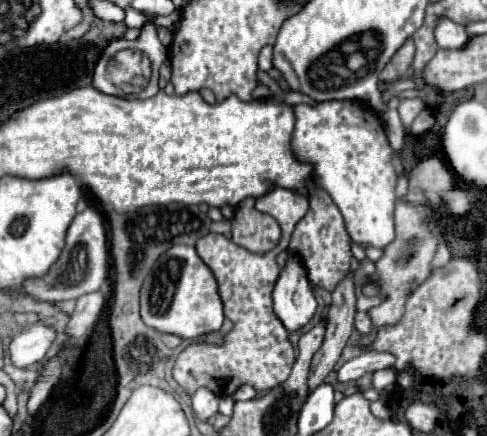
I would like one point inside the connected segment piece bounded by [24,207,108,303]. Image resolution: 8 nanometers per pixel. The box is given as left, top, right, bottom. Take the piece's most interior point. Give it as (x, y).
(82, 268)

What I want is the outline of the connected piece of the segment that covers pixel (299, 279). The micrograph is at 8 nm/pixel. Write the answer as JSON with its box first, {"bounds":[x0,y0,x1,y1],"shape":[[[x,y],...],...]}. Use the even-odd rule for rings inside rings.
{"bounds":[272,255,316,333],"shape":[[[292,255],[288,259],[284,271],[276,281],[272,299],[274,313],[288,333],[298,331],[312,319],[316,311],[316,299],[312,293],[312,285],[306,277],[306,269],[300,265],[298,257]]]}

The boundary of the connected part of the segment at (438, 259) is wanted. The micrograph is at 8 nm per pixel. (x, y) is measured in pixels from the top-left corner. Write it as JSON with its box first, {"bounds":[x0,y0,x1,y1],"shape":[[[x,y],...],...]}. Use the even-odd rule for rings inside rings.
{"bounds":[432,243,452,271],"shape":[[[442,243],[442,245],[438,247],[438,253],[436,253],[434,261],[432,261],[432,271],[434,271],[434,269],[442,269],[444,265],[448,265],[450,259],[452,259],[452,253],[450,253],[450,249]]]}

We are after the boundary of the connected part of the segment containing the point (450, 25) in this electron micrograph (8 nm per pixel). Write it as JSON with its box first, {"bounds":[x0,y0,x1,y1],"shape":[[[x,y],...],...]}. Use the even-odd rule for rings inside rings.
{"bounds":[434,17,468,49],"shape":[[[446,17],[438,19],[434,35],[436,35],[438,47],[442,47],[442,49],[462,49],[468,41],[468,35],[466,35],[464,27],[446,19]]]}

